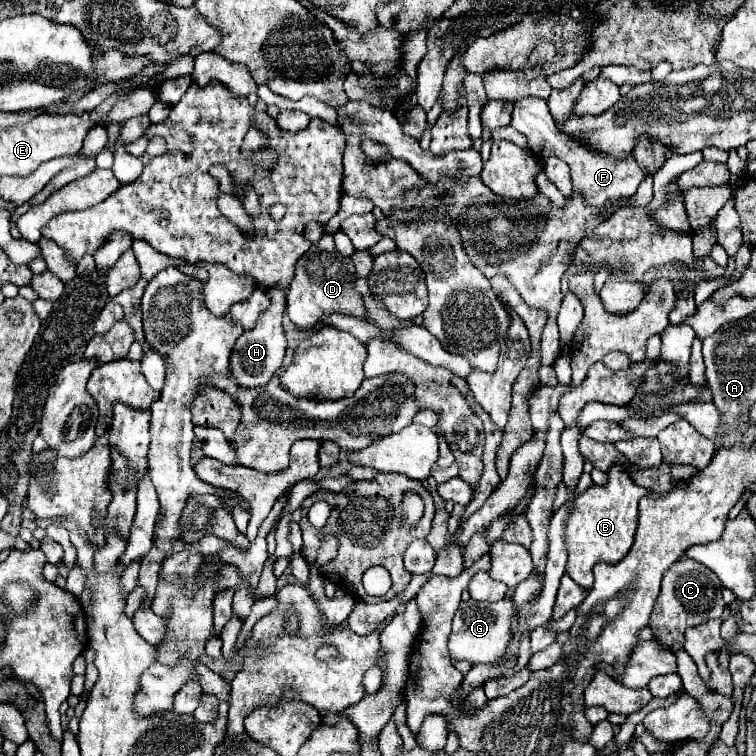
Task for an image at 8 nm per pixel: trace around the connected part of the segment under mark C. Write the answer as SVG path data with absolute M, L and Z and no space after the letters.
M681 558L663 576L661 592L659 592L659 598L655 602L655 610L653 610L651 620L649 620L649 628L653 630L655 640L661 646L671 650L675 644L685 642L687 628L701 626L713 618L721 618L723 608L725 608L725 602L721 598L719 578L703 564L693 562L689 558Z

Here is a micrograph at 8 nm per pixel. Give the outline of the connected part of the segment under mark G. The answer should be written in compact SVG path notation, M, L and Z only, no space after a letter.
M511 600L499 602L461 602L457 614L453 616L453 632L449 636L449 654L451 660L467 660L471 664L489 664L497 662L503 656L507 642L511 640L509 618L515 612Z

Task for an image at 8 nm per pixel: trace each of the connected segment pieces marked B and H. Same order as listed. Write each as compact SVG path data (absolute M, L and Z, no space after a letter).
M615 466L609 470L609 482L605 486L593 484L587 492L577 496L573 514L567 520L565 542L567 542L567 574L585 590L593 586L593 566L597 562L619 562L633 544L637 528L637 504L647 490L633 484L631 476L623 468Z
M271 288L267 290L267 294L271 296L271 306L257 318L257 326L249 332L243 332L237 342L235 348L231 352L231 360L229 360L229 372L231 378L235 378L235 382L239 386L245 388L255 388L255 386L265 386L271 376L279 370L283 356L285 356L285 334L281 328L281 318L285 312L285 294L281 294L279 288Z

